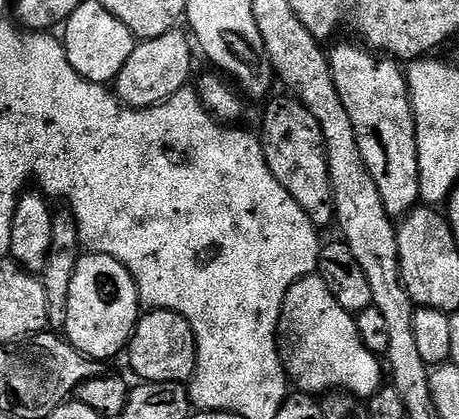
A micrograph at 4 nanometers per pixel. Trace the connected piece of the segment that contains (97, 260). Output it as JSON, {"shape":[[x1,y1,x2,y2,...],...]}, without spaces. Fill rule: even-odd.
{"shape":[[83,253,72,276,72,292,68,292,68,316,65,337,90,358,107,360,125,351,134,334,134,325,140,317,138,286,130,270,112,256]]}

